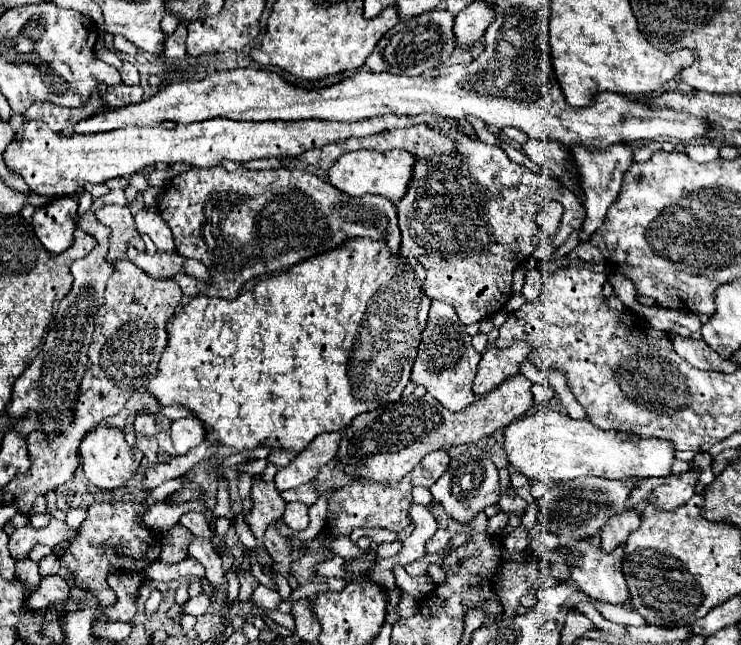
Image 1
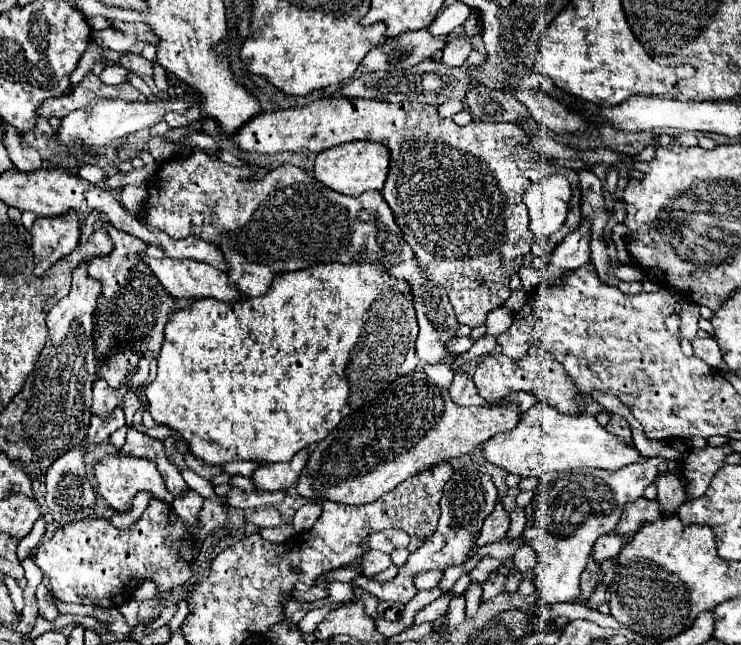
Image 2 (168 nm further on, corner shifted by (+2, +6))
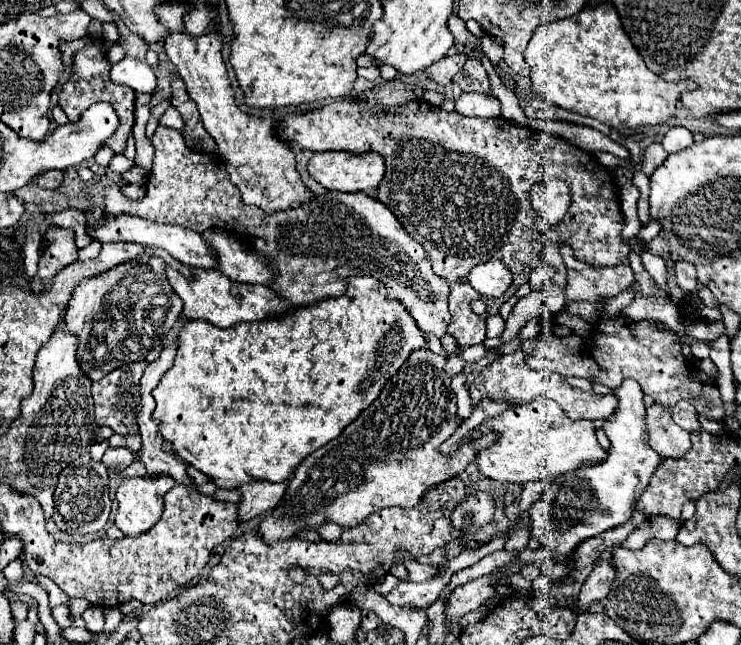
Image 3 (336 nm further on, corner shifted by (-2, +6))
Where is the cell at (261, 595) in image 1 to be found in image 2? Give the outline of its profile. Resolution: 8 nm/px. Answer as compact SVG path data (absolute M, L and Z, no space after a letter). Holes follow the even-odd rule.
M454 473L452 479L446 483L444 487L444 497L440 501L440 521L438 521L438 529L432 537L432 541L426 541L418 551L414 551L404 566L399 568L398 577L392 579L390 583L378 583L374 579L366 579L364 575L358 575L356 579L352 581L346 581L346 583L332 583L328 585L328 591L330 591L330 597L326 597L321 600L312 602L300 603L300 601L288 601L284 605L284 621L288 623L298 623L308 611L324 605L329 602L347 602L352 597L352 587L362 587L362 589L368 589L372 595L376 595L380 601L396 601L396 603L408 603L416 593L418 589L414 587L413 576L418 571L428 571L428 569L440 569L444 571L446 567L450 565L462 565L468 561L468 555L470 551L474 549L476 545L476 535L480 533L482 529L482 523L484 519L494 511L494 505L496 505L496 497L498 497L498 491L492 483L492 479L484 473Z

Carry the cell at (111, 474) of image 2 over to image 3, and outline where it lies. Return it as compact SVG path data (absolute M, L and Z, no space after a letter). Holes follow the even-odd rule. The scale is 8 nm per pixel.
M146 475L146 477L122 477L120 485L116 489L116 501L118 501L118 511L116 511L116 527L126 535L126 537L136 537L140 533L146 533L162 515L164 507L164 495L174 487L174 479L170 475Z

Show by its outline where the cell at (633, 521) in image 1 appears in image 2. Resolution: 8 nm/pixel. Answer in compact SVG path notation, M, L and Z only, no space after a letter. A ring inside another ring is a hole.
M606 535L606 537L600 537L598 541L596 541L596 545L594 545L594 561L600 565L602 561L606 561L606 559L614 559L618 553L620 553L620 549L622 549L622 545L626 545L626 541L628 541L630 537L620 537L620 535Z

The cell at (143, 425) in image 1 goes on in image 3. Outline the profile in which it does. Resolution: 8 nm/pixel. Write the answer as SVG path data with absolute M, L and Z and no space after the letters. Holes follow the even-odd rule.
M114 447L114 449L108 449L102 457L102 463L108 465L108 469L126 469L130 465L130 461L134 459L134 453L128 449L128 447Z

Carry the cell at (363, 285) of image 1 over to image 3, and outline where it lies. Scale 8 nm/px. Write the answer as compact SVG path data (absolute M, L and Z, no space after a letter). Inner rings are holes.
M354 275L348 279L348 287L346 287L344 295L326 297L312 305L290 309L290 313L286 311L280 317L268 317L264 321L252 321L252 323L238 323L228 329L220 329L204 319L186 321L178 335L178 351L176 351L174 365L166 371L166 375L160 379L158 387L152 391L152 395L156 399L156 409L154 409L152 417L158 419L160 435L166 441L174 443L176 453L182 459L186 459L192 467L196 467L198 471L212 477L218 487L234 489L252 479L268 479L268 481L278 483L278 481L290 479L294 473L294 467L298 467L300 461L304 457L308 457L314 449L320 449L322 445L326 445L328 441L338 437L338 433L342 433L342 429L348 423L352 423L380 395L382 387L388 383L390 377L396 375L396 371L412 355L412 351L418 351L422 347L424 347L424 333L418 329L418 325L412 319L412 315L408 313L408 309L398 299L388 299L386 287L378 279L368 277L368 275Z

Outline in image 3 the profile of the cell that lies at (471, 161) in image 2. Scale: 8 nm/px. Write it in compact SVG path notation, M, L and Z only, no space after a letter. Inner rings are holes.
M354 97L354 99L338 99L338 101L332 101L332 103L324 105L324 107L310 109L308 113L298 113L298 111L288 113L288 115L278 123L276 133L278 133L278 139L282 139L282 141L286 141L286 143L288 143L288 141L294 141L294 143L298 143L302 149L308 149L308 151L312 151L312 153L318 153L318 151L350 151L350 153L376 151L376 153L380 153L380 155L384 157L384 161L386 161L386 173L384 173L384 179L382 179L380 185L378 185L376 197L396 215L396 219L398 219L398 221L402 223L402 227L406 229L406 233L408 233L410 237L414 237L414 239L426 249L428 259L430 259L430 263L432 263L432 271L434 271L436 275L444 277L444 279L452 285L452 289L450 289L450 305L448 305L448 307L450 307L452 321L450 321L450 325L448 325L448 333L454 335L456 341L458 341L458 345L462 345L462 347L464 347L464 345L476 345L476 343L482 343L482 341L484 341L484 335L486 335L486 317L498 313L500 307L504 305L504 301L506 301L510 295L514 295L514 291L516 291L518 285L528 283L528 273L530 273L530 269L542 267L542 251L544 251L544 245L546 245L547 239L552 241L559 240L559 246L561 246L562 241L567 239L567 242L571 244L574 255L576 255L576 259L580 259L580 261L584 261L584 263L590 263L590 265L594 265L594 267L628 263L628 253L630 253L630 251L640 253L640 241L638 241L636 237L634 237L630 243L624 243L624 241L620 239L620 231L622 231L622 225L624 225L624 223L622 223L620 203L616 201L616 199L618 199L618 197L616 197L618 187L616 187L616 181L612 183L610 171L608 171L606 167L598 165L598 163L590 157L590 153L586 153L586 151L582 151L582 149L576 149L576 145L570 145L568 141L564 141L564 139L560 139L560 137L556 137L556 135L548 135L548 133L542 133L542 131L530 129L530 127L518 127L518 125L514 125L514 123L502 119L502 117L496 117L496 119L490 117L490 119L486 119L486 117L468 117L468 115L460 115L460 113L456 113L456 111L448 113L448 111L444 111L444 109L438 109L438 107L430 105L430 103L426 103L426 101L408 101L408 103L396 105L396 107L368 105L366 101L358 101L358 97ZM548 177L562 177L562 179L570 181L571 204L569 210L562 221L554 227L548 227L546 221L538 221L538 217L534 217L534 209L530 209L530 201L528 201L530 187L532 187L534 183L542 181L542 179L548 179ZM490 259L500 259L500 261L510 269L514 281L512 281L512 285L508 287L508 291L506 291L504 295L500 295L500 297L490 297L490 311L486 311L486 315L478 315L478 313L472 313L472 301L474 301L474 299L482 299L482 295L480 295L478 291L474 291L468 283L458 283L458 279L460 279L460 277L466 277L466 275L470 273L472 267L476 267L476 265L480 265L480 263L486 263L486 261L490 261Z

